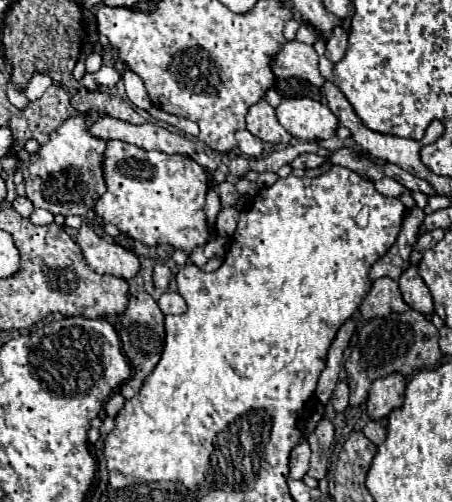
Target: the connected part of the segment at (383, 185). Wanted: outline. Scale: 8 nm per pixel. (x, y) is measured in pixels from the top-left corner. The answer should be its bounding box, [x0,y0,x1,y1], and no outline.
[375,178,409,198]

